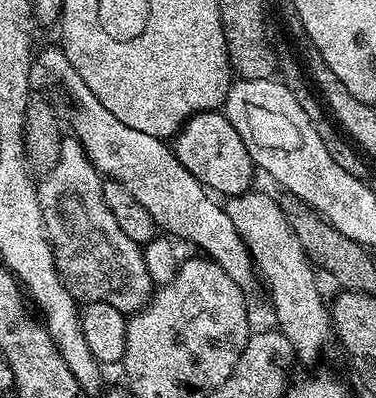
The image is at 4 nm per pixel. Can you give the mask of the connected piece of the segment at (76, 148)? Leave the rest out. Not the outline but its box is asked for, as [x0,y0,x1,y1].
[37,137,156,317]

